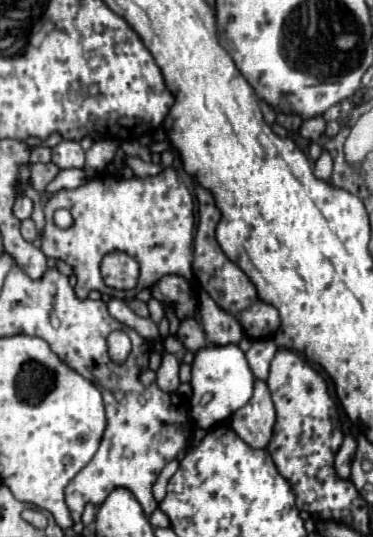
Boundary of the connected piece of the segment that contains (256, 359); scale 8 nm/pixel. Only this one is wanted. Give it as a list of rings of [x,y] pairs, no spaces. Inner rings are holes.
[[[255,341],[251,345],[251,349],[245,353],[249,365],[251,365],[251,371],[257,379],[265,379],[267,373],[269,373],[269,363],[273,359],[277,351],[277,345],[273,341]]]

